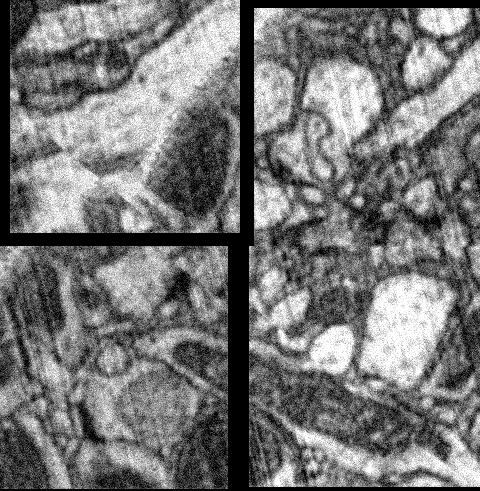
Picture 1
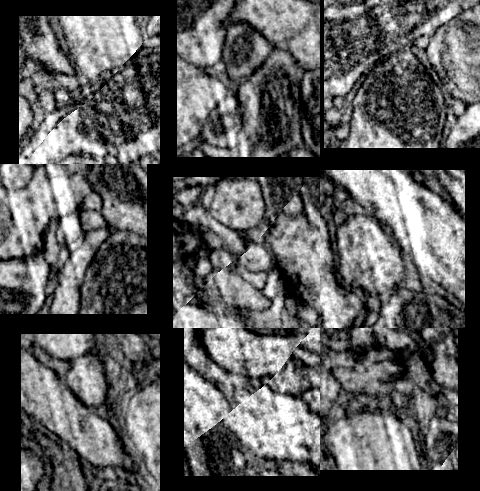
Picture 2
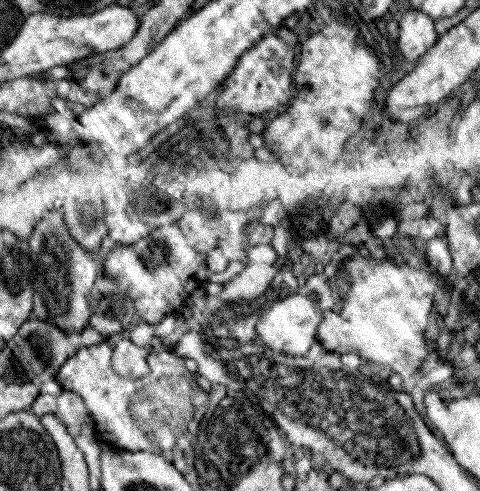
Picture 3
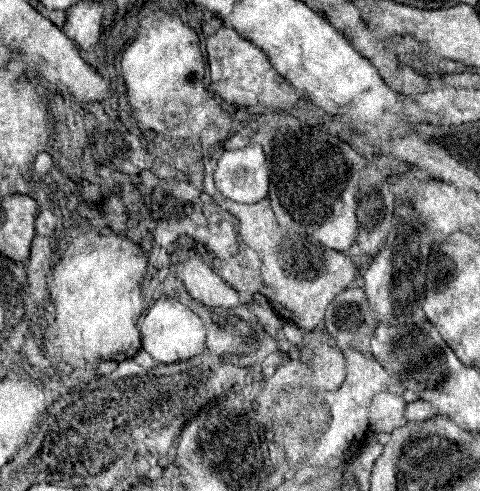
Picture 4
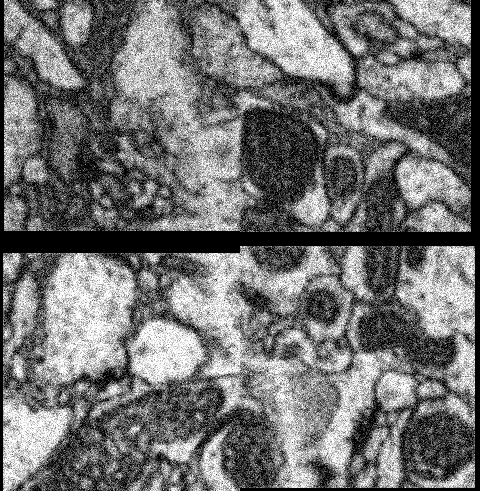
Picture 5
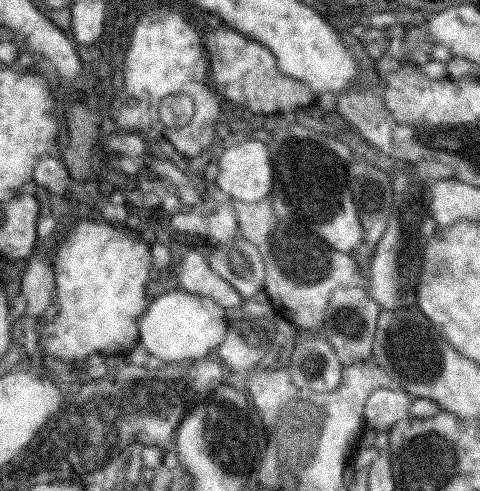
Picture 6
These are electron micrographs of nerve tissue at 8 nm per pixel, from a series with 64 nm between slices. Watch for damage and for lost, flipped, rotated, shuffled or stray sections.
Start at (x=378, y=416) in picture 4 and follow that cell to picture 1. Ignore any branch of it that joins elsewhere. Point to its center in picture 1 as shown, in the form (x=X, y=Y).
(x=60, y=421)

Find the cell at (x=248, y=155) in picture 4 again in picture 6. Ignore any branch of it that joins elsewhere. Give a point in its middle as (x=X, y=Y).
(x=246, y=172)

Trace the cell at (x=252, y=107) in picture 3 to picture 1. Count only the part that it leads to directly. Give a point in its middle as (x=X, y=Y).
(x=265, y=104)

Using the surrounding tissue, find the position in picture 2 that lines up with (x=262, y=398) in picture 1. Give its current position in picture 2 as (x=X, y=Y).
(x=383, y=47)

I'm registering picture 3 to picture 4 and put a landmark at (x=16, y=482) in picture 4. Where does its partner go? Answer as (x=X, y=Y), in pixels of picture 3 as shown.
(x=443, y=474)

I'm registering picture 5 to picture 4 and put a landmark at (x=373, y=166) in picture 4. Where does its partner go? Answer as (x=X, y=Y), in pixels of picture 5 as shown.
(x=344, y=142)

